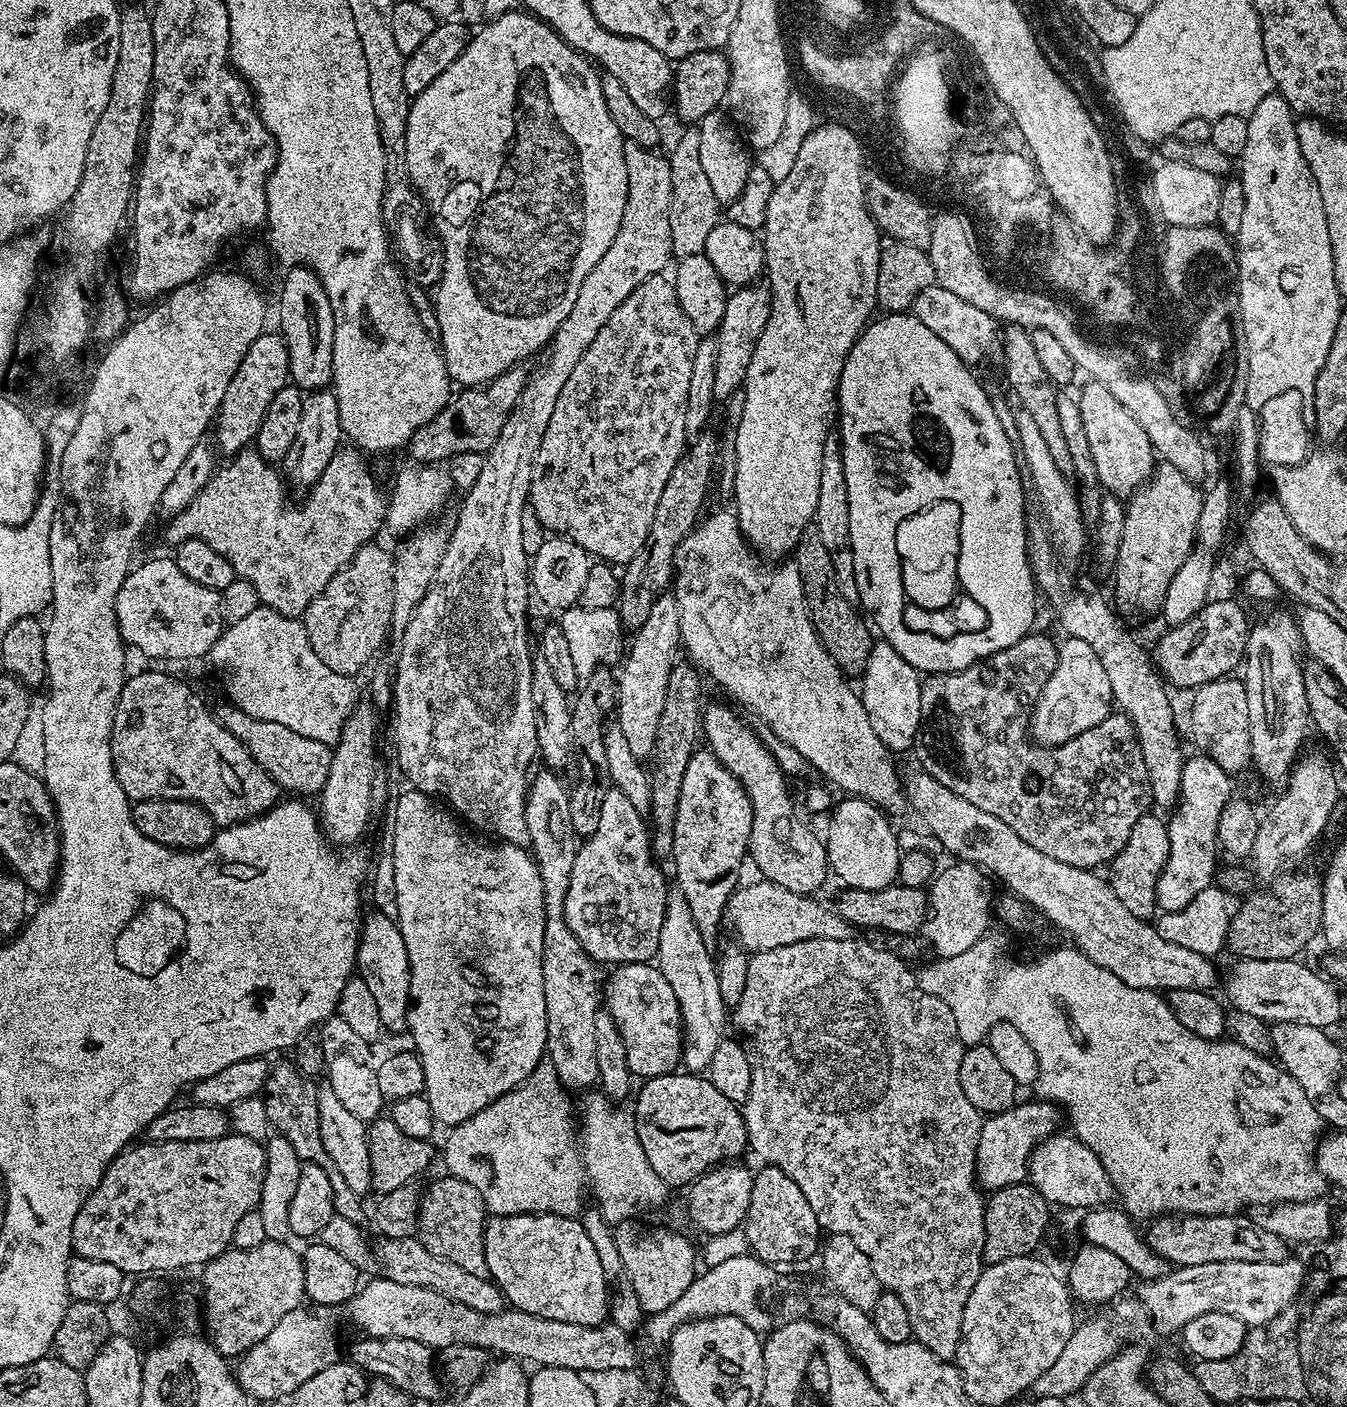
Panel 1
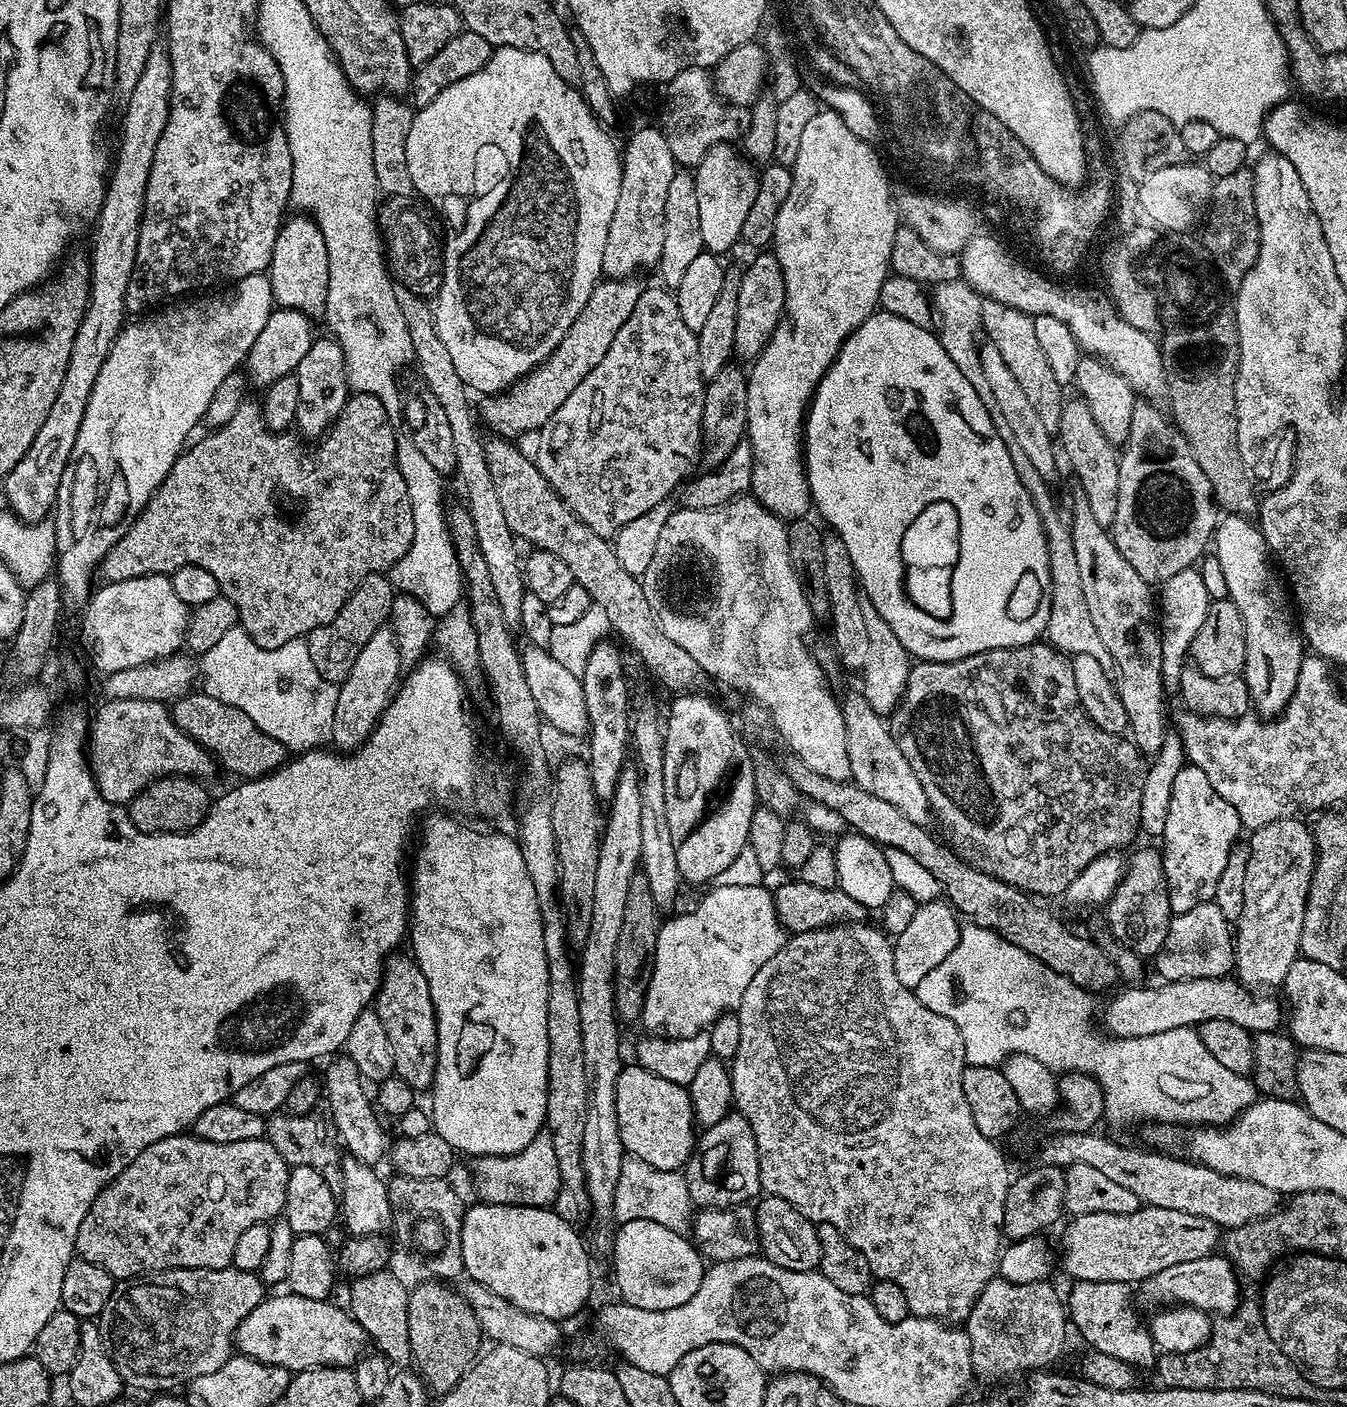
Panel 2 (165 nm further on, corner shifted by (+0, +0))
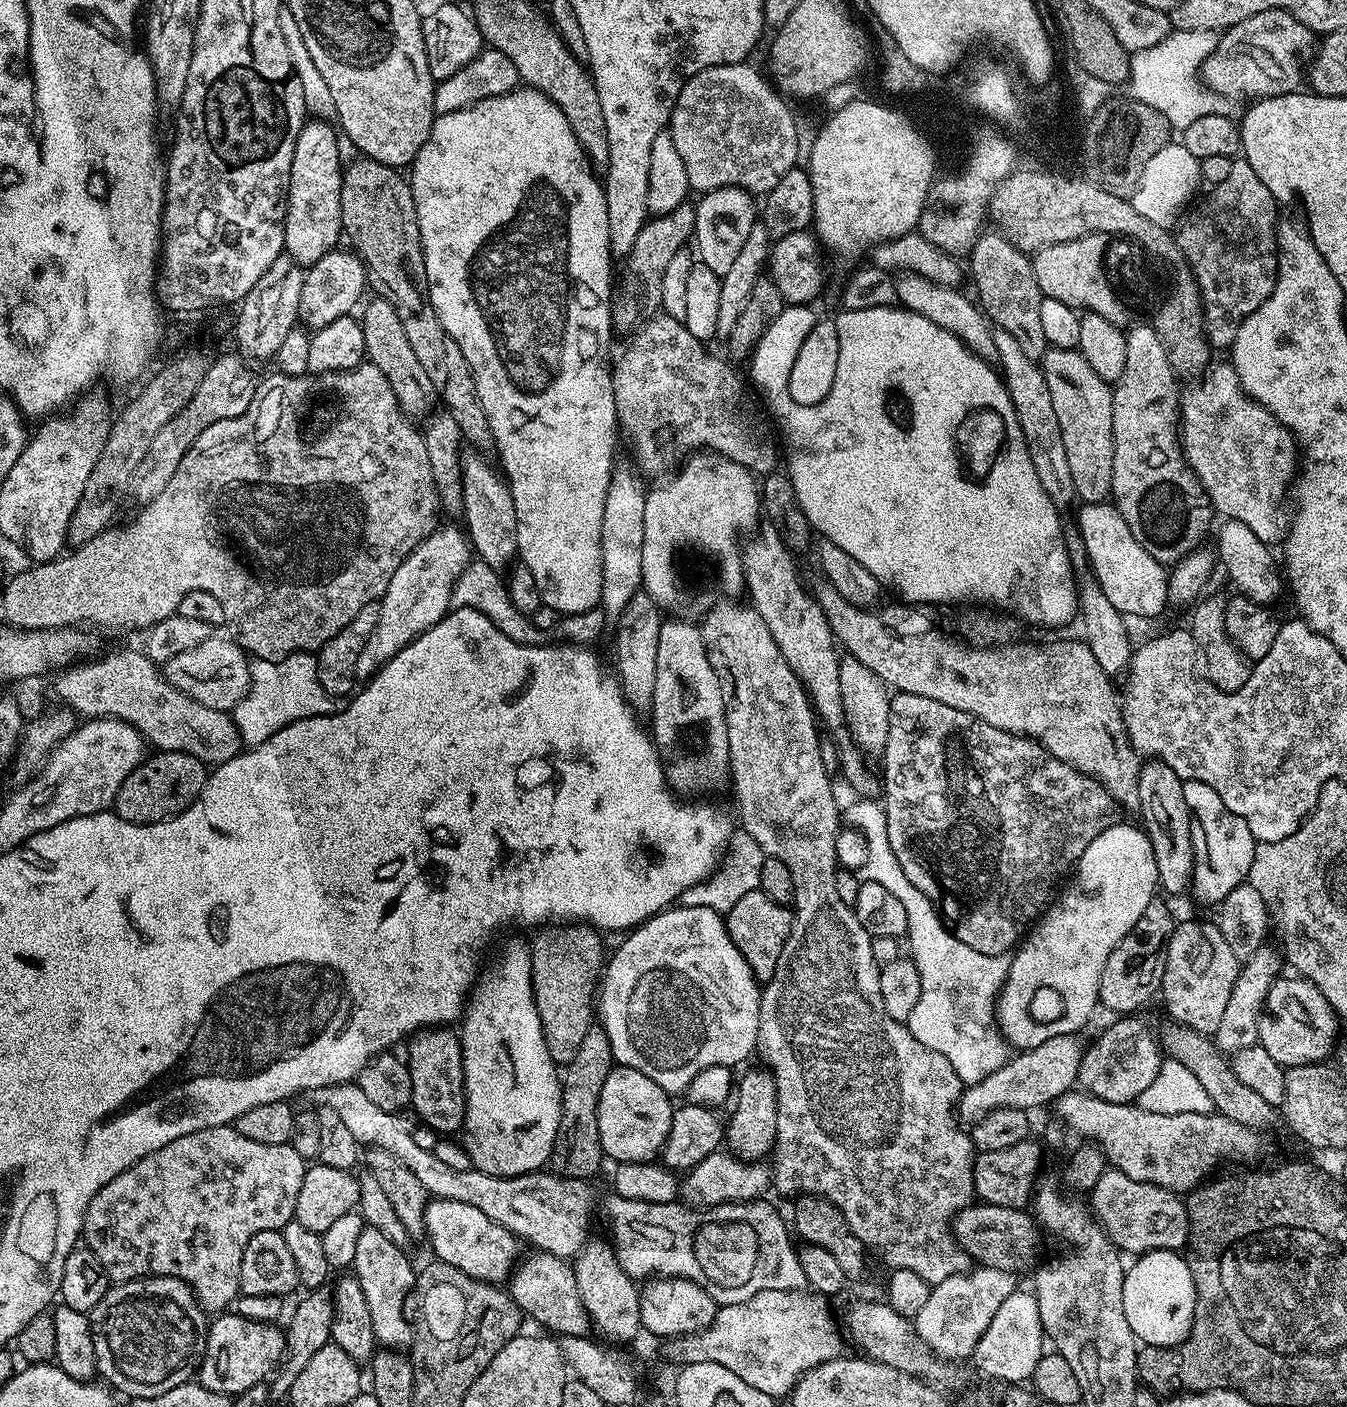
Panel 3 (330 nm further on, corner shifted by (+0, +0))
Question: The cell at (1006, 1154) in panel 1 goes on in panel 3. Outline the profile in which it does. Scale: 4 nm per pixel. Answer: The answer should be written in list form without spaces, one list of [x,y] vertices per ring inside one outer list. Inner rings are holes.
[[[1128,1014],[1113,1020],[1116,1021],[1092,1045],[1087,1045],[1078,1080],[1090,1096],[1115,1104],[1130,1104],[1139,1101],[1142,1090],[1154,1082],[1162,1063],[1162,1049],[1144,1014]]]

